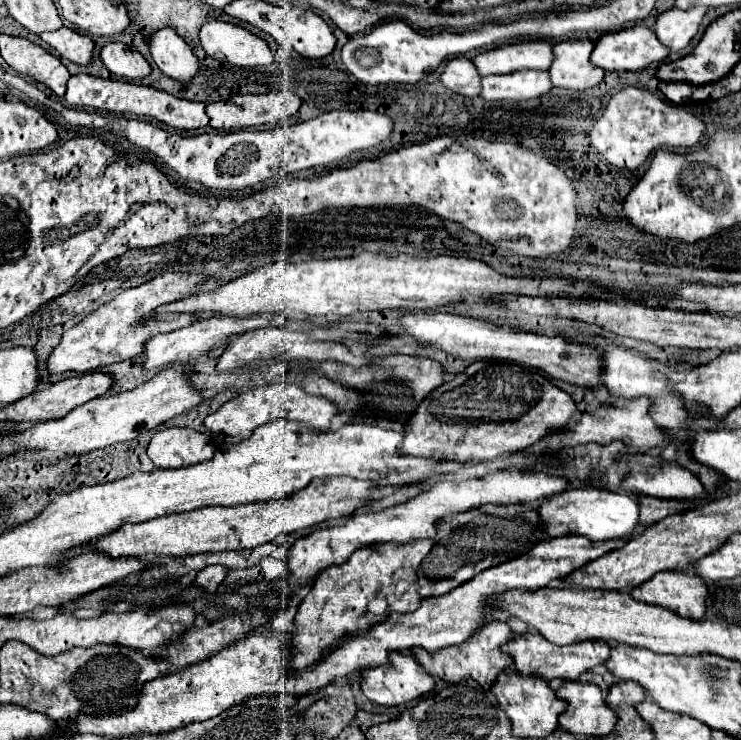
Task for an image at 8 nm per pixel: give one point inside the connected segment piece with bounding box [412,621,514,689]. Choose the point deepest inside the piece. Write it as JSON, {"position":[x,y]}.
{"position":[479,658]}

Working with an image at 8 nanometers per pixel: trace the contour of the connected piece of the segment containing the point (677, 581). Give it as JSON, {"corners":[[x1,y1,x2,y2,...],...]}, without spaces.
{"corners":[[662,571,646,583,634,587,630,595,636,601,674,609,674,613,682,617,698,619,706,609,706,593,706,583,698,575]]}

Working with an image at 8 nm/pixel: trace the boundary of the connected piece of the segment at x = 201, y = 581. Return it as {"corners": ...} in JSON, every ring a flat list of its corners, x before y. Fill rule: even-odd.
{"corners":[[212,565,212,567,202,569,202,571,196,575,193,584,202,587,202,591,206,591,206,593,212,593,212,591,216,593,216,589,222,585,224,577,226,577,226,569,220,567,220,565]]}

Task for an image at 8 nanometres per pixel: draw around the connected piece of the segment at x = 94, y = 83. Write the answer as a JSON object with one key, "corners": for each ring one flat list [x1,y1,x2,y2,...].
{"corners":[[72,75,68,79,68,91,66,91,66,101,74,107,90,107,90,109,100,109,100,111,114,111,114,113,134,113,134,115,144,115,144,117,154,117,168,127,174,129,200,129,208,125,208,115,204,111,204,103,194,103,186,99,178,99,166,91,154,89,154,87,144,87,144,85,134,85,128,81,112,81,112,79,102,79,102,77,92,77,92,75]]}

